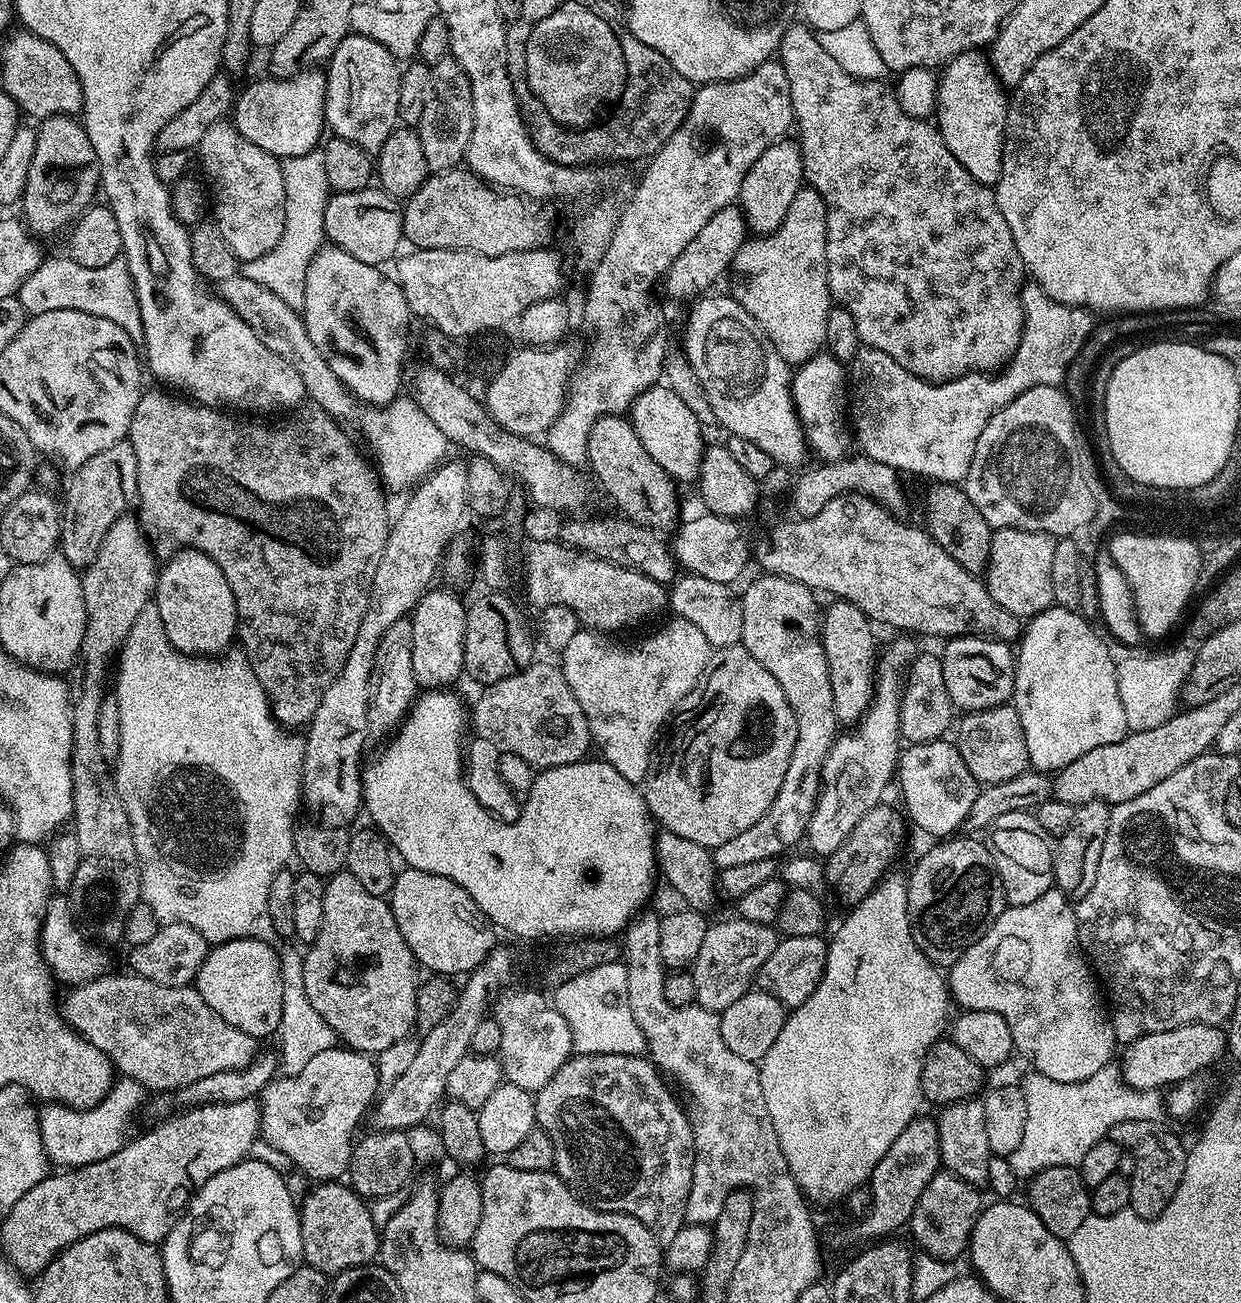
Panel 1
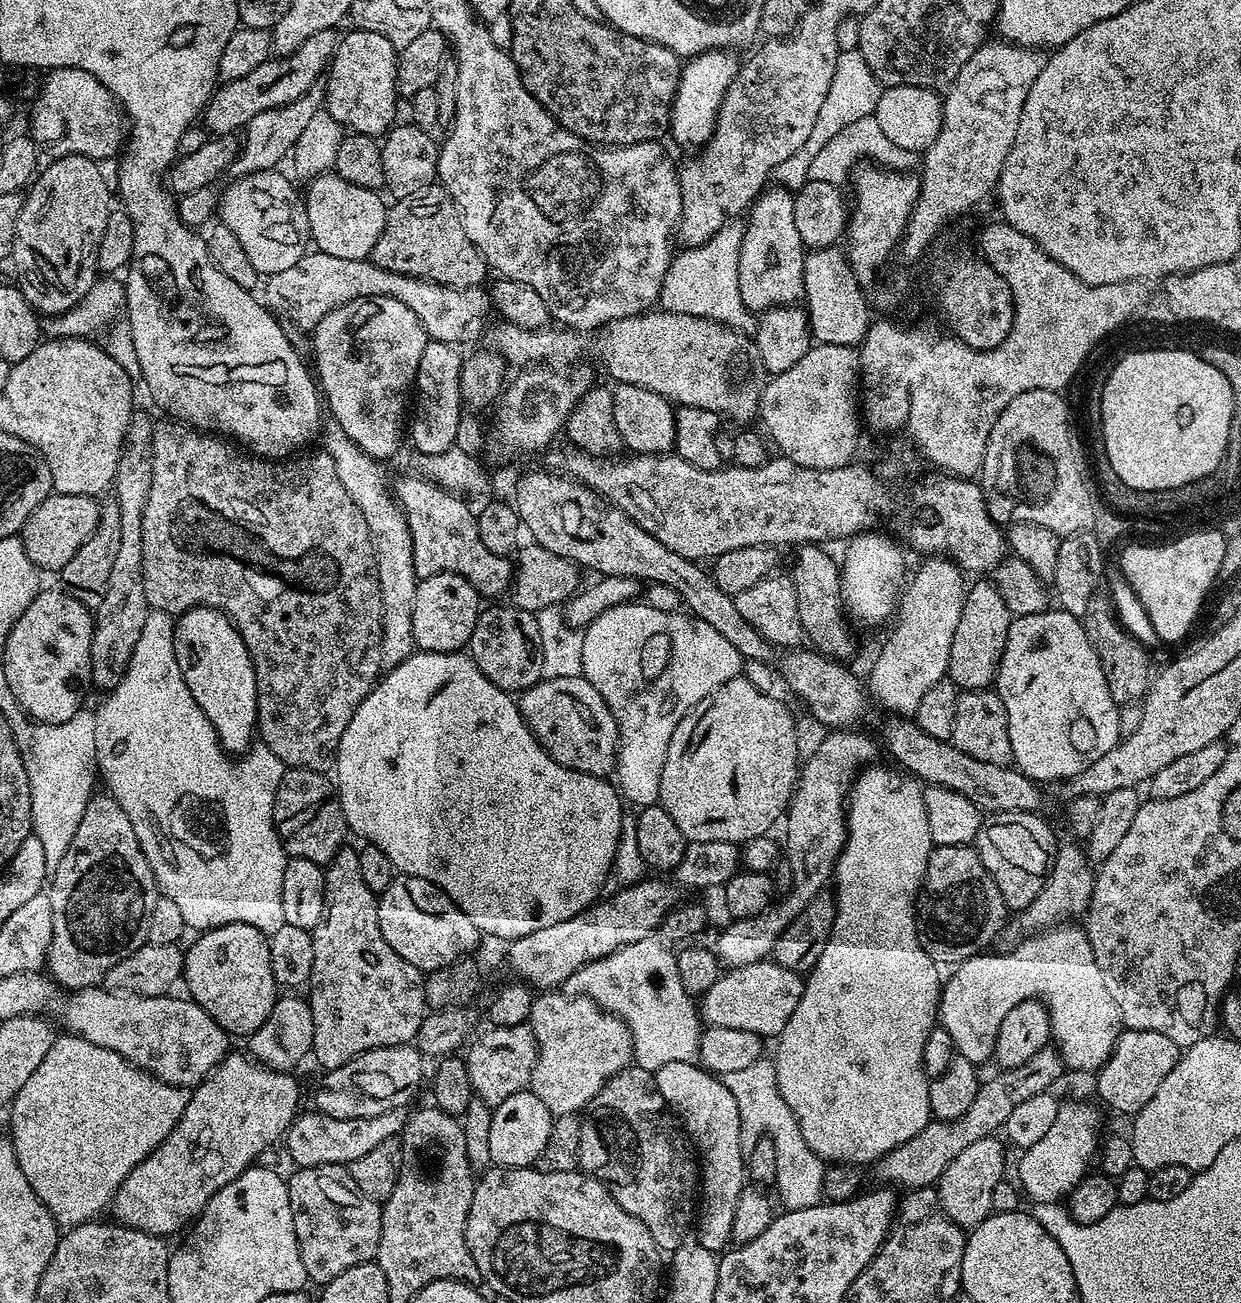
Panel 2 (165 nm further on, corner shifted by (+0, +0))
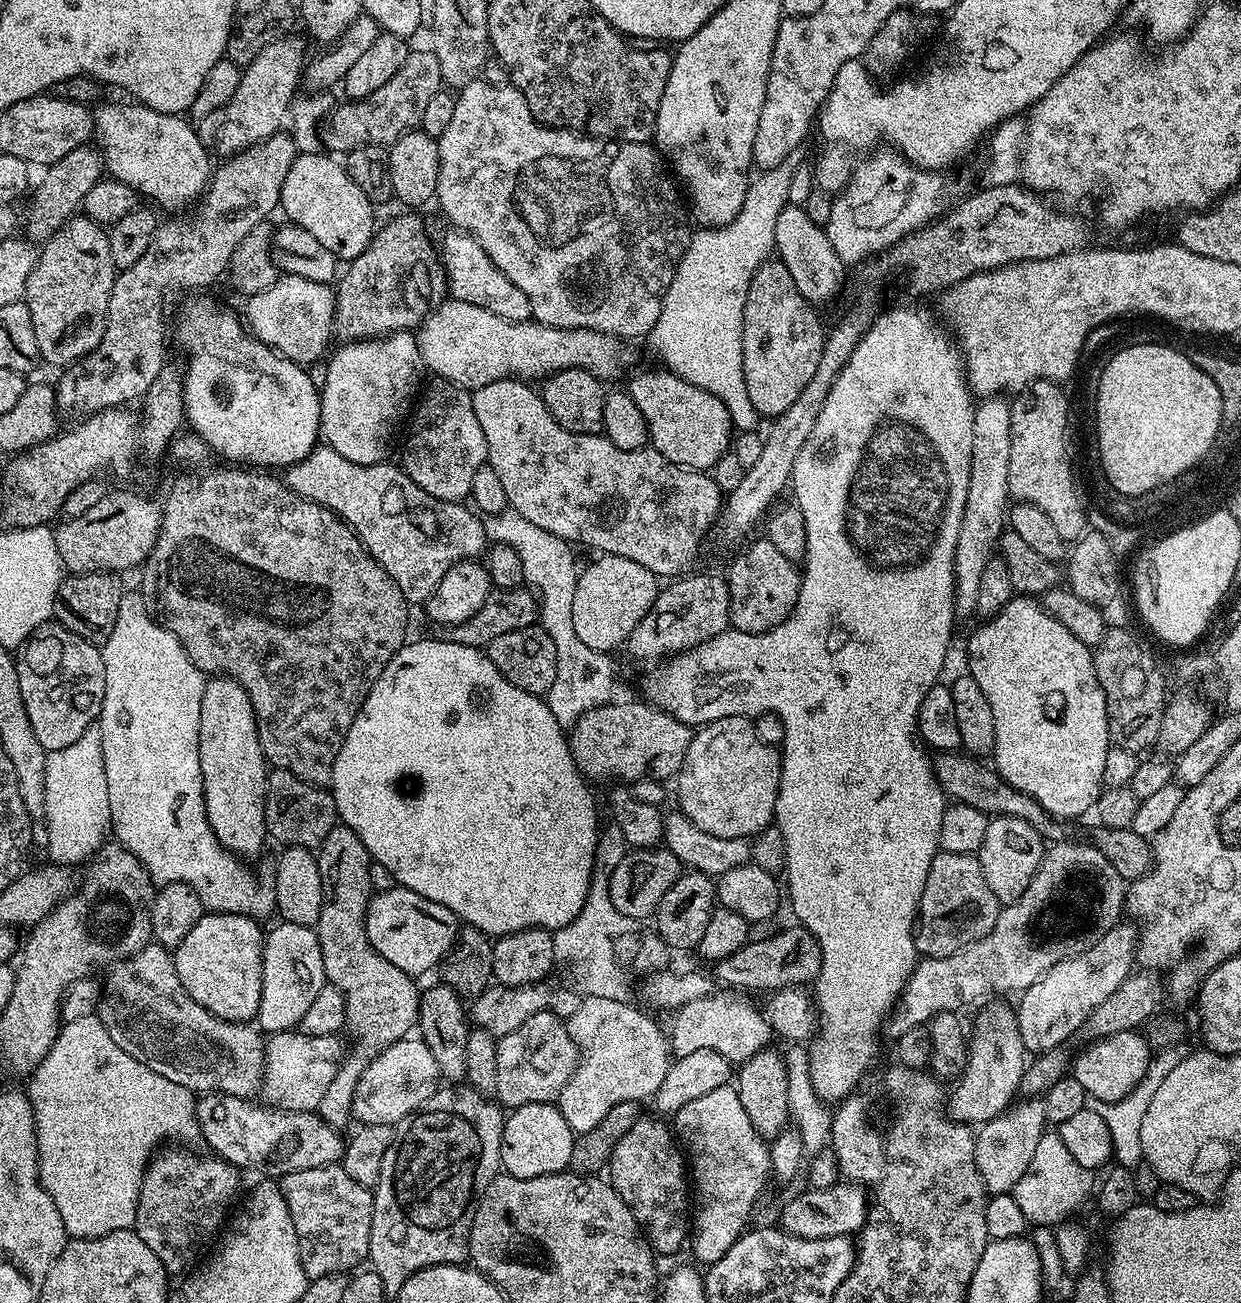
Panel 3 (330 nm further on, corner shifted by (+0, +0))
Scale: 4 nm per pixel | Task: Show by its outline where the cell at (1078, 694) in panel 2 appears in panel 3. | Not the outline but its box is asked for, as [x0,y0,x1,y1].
[967,595,1110,822]

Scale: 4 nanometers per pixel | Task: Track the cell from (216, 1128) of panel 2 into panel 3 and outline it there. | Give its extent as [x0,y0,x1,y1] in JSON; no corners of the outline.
[263,1030,346,1112]

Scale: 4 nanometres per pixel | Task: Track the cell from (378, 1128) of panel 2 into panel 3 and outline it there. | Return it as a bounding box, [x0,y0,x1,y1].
[196,1092,345,1178]

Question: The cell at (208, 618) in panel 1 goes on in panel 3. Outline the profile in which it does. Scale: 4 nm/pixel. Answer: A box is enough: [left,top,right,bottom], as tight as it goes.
[198,678,270,858]

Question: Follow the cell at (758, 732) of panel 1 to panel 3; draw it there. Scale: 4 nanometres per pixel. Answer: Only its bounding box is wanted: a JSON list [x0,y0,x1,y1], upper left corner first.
[674,716,782,838]

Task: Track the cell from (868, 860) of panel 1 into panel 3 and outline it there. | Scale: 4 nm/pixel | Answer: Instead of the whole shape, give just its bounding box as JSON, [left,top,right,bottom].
[711,926,822,992]

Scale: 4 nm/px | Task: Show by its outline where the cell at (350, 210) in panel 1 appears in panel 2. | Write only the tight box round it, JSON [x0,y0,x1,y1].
[303,174,386,259]

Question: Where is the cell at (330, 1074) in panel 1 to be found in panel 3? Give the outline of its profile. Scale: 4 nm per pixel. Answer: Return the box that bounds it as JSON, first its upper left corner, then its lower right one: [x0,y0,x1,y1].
[352,1038,442,1126]

